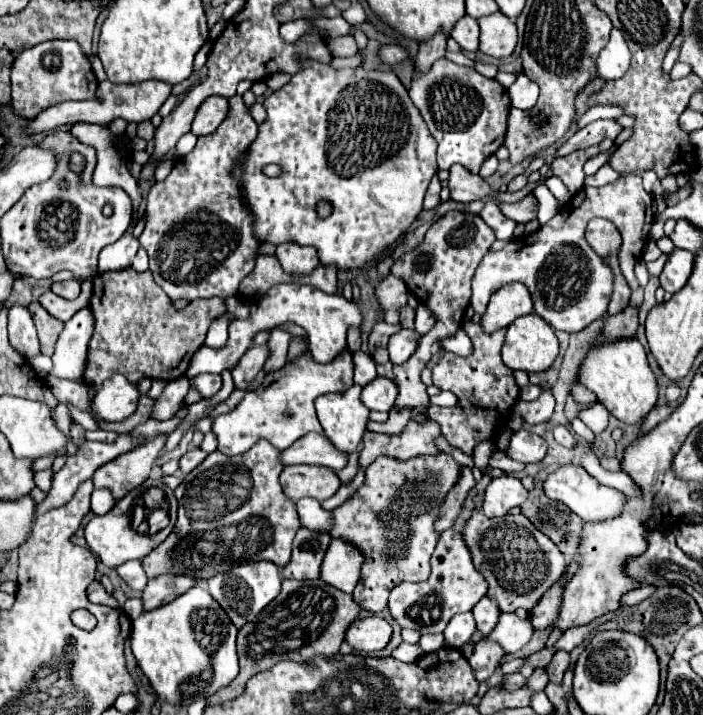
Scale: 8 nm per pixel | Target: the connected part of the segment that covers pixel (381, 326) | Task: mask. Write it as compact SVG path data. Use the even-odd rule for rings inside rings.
M379 321L375 327L373 327L373 331L371 331L371 335L369 335L369 353L371 355L375 355L375 351L377 349L381 349L381 347L387 347L387 341L389 341L389 337L393 335L393 333L397 333L401 327L397 325L387 325L385 321Z

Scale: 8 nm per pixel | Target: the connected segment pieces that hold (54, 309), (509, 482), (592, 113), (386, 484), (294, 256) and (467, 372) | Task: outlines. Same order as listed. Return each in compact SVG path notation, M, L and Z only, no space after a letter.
M83 281L83 289L81 289L81 295L79 299L75 301L67 301L63 297L57 297L53 291L45 291L41 297L39 297L39 303L59 321L69 321L79 309L83 309L91 299L91 281Z
M513 475L491 479L483 497L483 513L487 517L503 517L513 507L519 507L527 499L529 491Z
M595 105L585 115L581 115L577 123L579 123L579 127L585 127L591 121L597 121L597 119L617 119L621 115L625 115L621 105Z
M427 455L427 457L417 457L417 459L411 459L409 463L397 463L397 459L377 459L373 461L369 467L367 467L367 473L365 473L365 483L357 489L357 495L351 495L341 507L337 507L333 511L333 519L335 519L335 525L333 525L333 531L331 535L333 537L343 537L351 543L357 543L357 547L361 547L361 551L365 551L365 567L361 569L361 585L355 587L353 591L353 597L357 599L357 603L361 603L363 609L367 611L383 611L387 607L387 599L389 599L389 591L397 585L397 583L403 583L403 581L425 581L429 577L429 559L431 559L431 553L435 549L435 543L439 539L439 535L433 531L433 519L437 517L437 505L441 503L441 499L445 499L445 491L449 491L449 487L453 487L453 481L457 481L457 471L459 471L461 465L457 465L457 461L449 455Z
M297 243L277 245L275 257L279 259L281 267L291 275L309 275L319 265L317 251L313 251L313 247L301 247Z
M465 319L461 327L473 341L473 347L475 347L473 355L459 357L453 353L445 353L441 361L433 367L433 383L441 387L443 391L453 391L459 397L459 403L454 407L432 405L427 409L427 417L439 421L441 433L445 435L449 445L461 447L467 455L471 455L477 441L495 437L495 433L505 427L503 417L509 413L511 405L517 401L519 385L515 383L513 371L505 367L505 363L501 361L501 347L505 341L506 328L497 333L485 333L479 323L473 323L469 319Z

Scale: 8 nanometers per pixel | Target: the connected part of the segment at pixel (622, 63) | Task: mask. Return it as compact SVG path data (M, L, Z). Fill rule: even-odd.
M613 27L611 31L615 31L607 43L607 47L601 51L601 65L599 65L599 71L601 71L601 79L607 79L607 81L615 81L615 79L621 79L629 65L631 65L631 49L625 41L625 37L619 33L621 29Z

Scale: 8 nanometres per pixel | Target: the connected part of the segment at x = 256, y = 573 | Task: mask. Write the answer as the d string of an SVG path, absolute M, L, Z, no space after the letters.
M255 561L255 563L243 563L231 571L219 573L213 579L207 579L209 593L219 601L219 605L229 613L231 621L241 629L245 623L253 621L257 613L267 607L269 601L273 601L281 591L281 573L275 563L269 561Z

